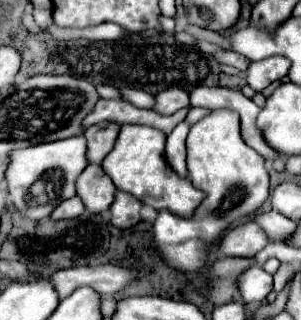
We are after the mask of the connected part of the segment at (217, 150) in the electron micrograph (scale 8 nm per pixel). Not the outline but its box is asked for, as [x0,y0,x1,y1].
[153,111,269,271]

